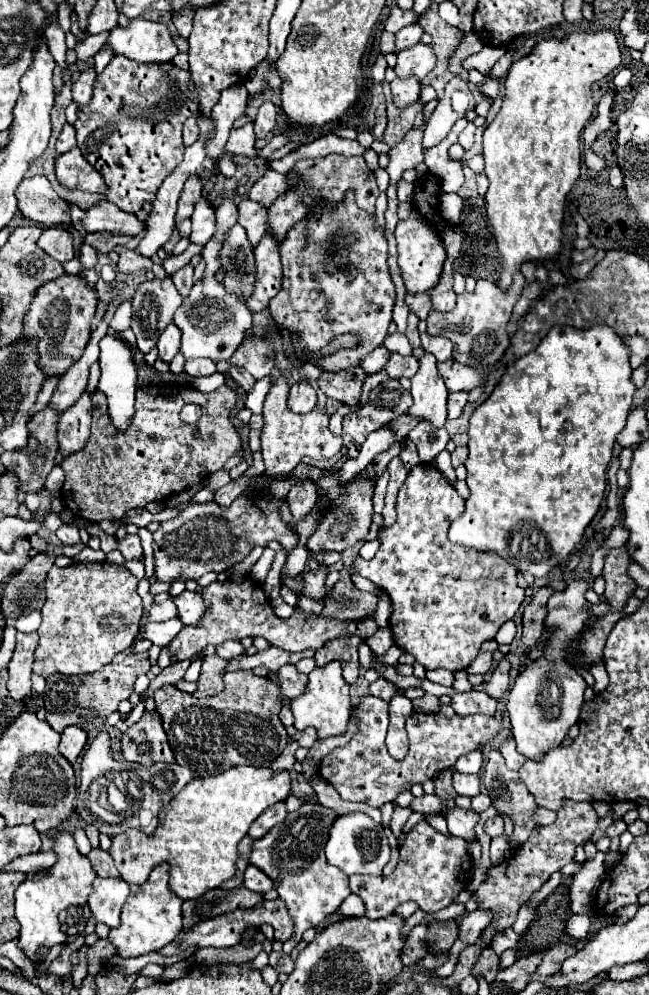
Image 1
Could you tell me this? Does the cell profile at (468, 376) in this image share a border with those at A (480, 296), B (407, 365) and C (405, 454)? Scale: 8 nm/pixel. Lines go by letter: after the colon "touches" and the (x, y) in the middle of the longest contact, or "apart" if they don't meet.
A: touches (468, 364)
B: apart
C: apart

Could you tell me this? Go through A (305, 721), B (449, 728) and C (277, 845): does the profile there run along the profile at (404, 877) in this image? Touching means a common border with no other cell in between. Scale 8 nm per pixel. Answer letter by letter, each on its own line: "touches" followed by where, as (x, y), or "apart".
A: apart
B: apart
C: touches (349, 884)

